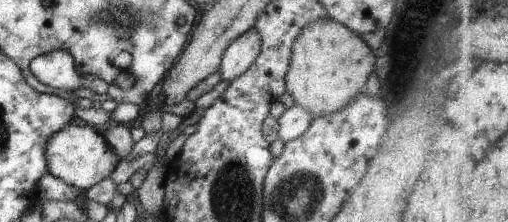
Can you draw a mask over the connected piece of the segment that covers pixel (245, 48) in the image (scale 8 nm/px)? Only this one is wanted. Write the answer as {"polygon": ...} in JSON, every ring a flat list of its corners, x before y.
{"polygon":[[248,29,224,51,218,72,222,80,233,81,237,76,244,74,258,58,261,51,261,36,254,29]]}

